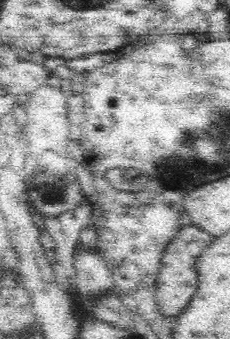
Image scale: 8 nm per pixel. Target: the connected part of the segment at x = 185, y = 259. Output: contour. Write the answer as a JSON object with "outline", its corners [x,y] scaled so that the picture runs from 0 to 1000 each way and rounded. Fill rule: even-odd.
{"outline":[[[804,655],[783,673],[770,699],[739,714],[739,723],[726,723],[709,746],[687,805],[661,841],[674,861],[652,882],[648,917],[652,932],[670,944],[700,929],[722,944],[743,938],[761,944],[809,917],[813,903],[826,900],[835,879],[857,861],[852,782],[861,761],[926,708],[926,699],[913,699],[878,676],[826,658]]]}

